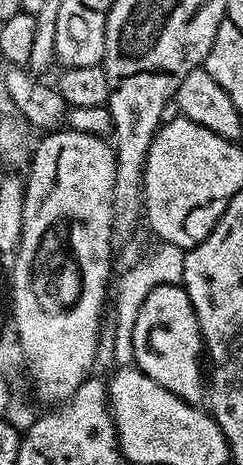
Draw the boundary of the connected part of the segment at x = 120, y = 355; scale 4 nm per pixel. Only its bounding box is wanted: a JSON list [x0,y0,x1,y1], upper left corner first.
[113,241,185,367]

